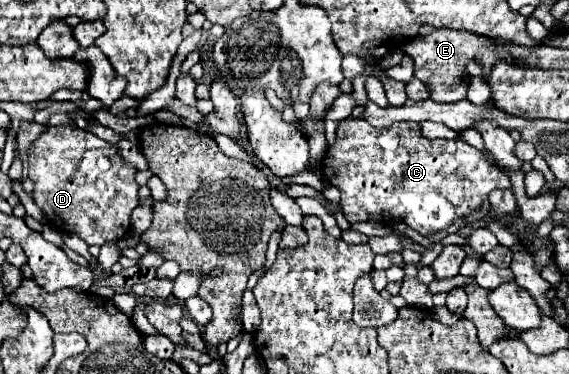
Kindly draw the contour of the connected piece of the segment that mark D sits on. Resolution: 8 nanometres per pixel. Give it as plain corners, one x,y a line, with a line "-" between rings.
75,124
47,126
47,130
27,150
29,178
35,182
35,202
45,212
51,224
63,232
77,234
87,244
105,244
123,238
131,230
131,212
139,206
139,184
135,182
137,168
125,162
115,144
97,138
91,132
77,128

